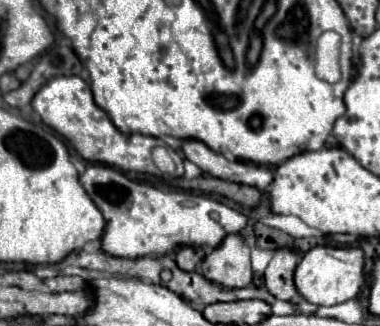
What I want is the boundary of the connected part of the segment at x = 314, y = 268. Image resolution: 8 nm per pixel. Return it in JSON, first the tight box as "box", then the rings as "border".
{"box":[295,246,363,306],"border":[[[315,246],[311,248],[295,268],[297,292],[315,306],[335,306],[353,300],[363,286],[363,252],[359,248],[333,248]]]}

